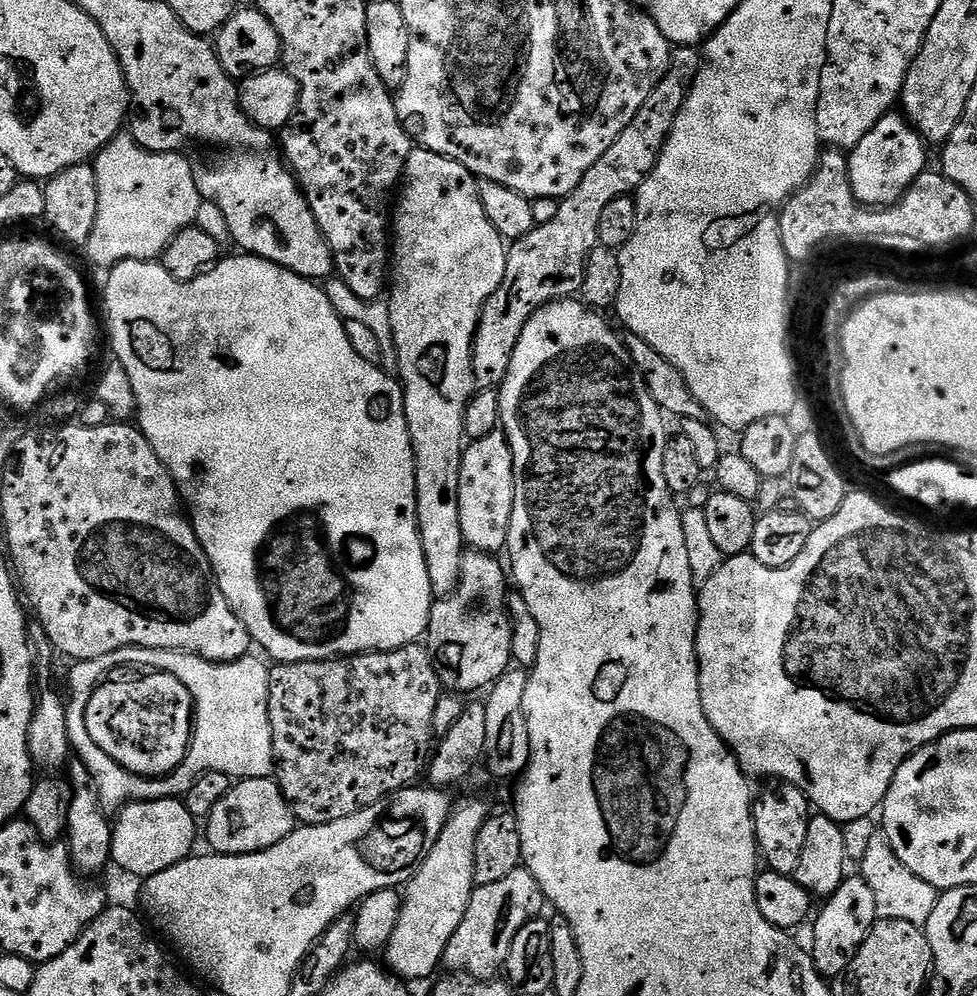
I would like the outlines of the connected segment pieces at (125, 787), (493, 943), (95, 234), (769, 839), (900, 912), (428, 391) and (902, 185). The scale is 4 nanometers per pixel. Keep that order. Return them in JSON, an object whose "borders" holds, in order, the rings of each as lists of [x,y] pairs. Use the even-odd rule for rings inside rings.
{"borders":[[[[123,648],[122,650],[114,650],[114,654],[102,654],[102,658],[90,658],[89,660],[78,660],[71,665],[72,673],[68,676],[68,688],[72,691],[72,700],[67,701],[66,707],[68,709],[68,717],[66,718],[66,726],[68,727],[68,737],[72,743],[75,755],[79,760],[86,766],[86,770],[90,770],[90,774],[96,780],[96,789],[100,792],[100,802],[104,805],[105,809],[108,810],[119,810],[124,807],[126,804],[131,804],[134,800],[166,800],[169,798],[182,798],[190,790],[190,786],[194,786],[194,782],[199,778],[203,772],[227,772],[231,774],[237,781],[249,780],[250,778],[269,778],[273,775],[274,772],[274,761],[272,758],[272,731],[270,730],[270,718],[268,717],[268,673],[270,671],[269,665],[261,659],[259,655],[249,654],[244,656],[240,660],[235,660],[229,664],[215,664],[209,660],[204,660],[200,656],[192,656],[188,652],[175,652],[174,650],[150,650],[149,648]],[[127,664],[137,664],[138,667],[144,668],[140,670],[151,670],[155,672],[169,672],[174,677],[181,680],[185,684],[186,689],[189,690],[192,695],[192,702],[194,705],[194,727],[191,731],[191,744],[188,745],[188,752],[185,754],[184,761],[177,766],[176,771],[171,775],[159,776],[156,779],[148,779],[145,776],[135,776],[126,774],[124,768],[114,760],[104,755],[103,750],[96,742],[92,741],[90,738],[90,733],[86,728],[86,718],[84,715],[87,712],[88,699],[91,695],[94,694],[97,687],[100,684],[107,681],[109,677],[113,675],[112,672],[115,668],[124,668]]],[[[523,866],[510,870],[510,874],[506,874],[506,878],[501,878],[499,882],[490,882],[490,886],[473,888],[472,897],[466,906],[466,914],[462,914],[462,922],[458,930],[454,930],[454,938],[450,938],[444,951],[443,967],[448,967],[449,973],[473,976],[476,980],[497,979],[508,963],[510,946],[514,946],[518,930],[522,930],[522,926],[526,926],[528,920],[537,919],[543,913],[540,912],[543,908],[546,908],[544,892],[538,886],[534,874],[530,874]]],[[[121,134],[115,136],[113,140],[103,148],[94,158],[94,167],[96,170],[96,177],[98,178],[98,218],[94,218],[94,230],[90,234],[86,251],[88,256],[103,270],[110,270],[116,264],[121,264],[124,260],[143,260],[145,262],[155,261],[157,258],[163,257],[166,246],[170,246],[170,242],[175,236],[180,233],[183,228],[195,227],[201,228],[205,234],[210,234],[210,238],[214,238],[214,242],[218,242],[221,246],[227,245],[231,241],[230,226],[226,226],[226,217],[223,216],[222,210],[218,210],[218,206],[202,203],[202,197],[196,179],[194,178],[194,164],[193,161],[187,160],[187,155],[179,152],[151,152],[142,147],[130,134]]],[[[772,782],[764,793],[755,797],[752,820],[756,824],[756,847],[771,871],[783,876],[795,877],[802,846],[806,846],[806,830],[810,819],[808,797],[795,784]]],[[[876,831],[874,838],[870,838],[870,846],[858,862],[858,872],[874,894],[874,906],[879,919],[910,922],[922,926],[930,918],[930,914],[934,914],[938,889],[930,886],[930,882],[922,882],[922,878],[914,874],[914,870],[906,870],[898,854],[894,854],[883,831]]],[[[413,147],[410,158],[404,167],[402,187],[399,189],[398,199],[394,204],[394,219],[390,224],[390,291],[387,293],[386,303],[390,310],[390,330],[394,330],[398,379],[400,387],[404,389],[406,426],[410,430],[410,442],[416,463],[416,517],[418,518],[418,530],[422,542],[422,554],[426,558],[426,570],[430,574],[430,586],[433,597],[436,598],[450,595],[458,586],[462,562],[466,555],[462,526],[458,522],[458,478],[462,466],[462,454],[466,447],[464,415],[468,409],[469,400],[472,399],[478,388],[476,375],[472,372],[472,345],[476,339],[476,327],[480,321],[484,303],[492,297],[494,290],[498,290],[498,286],[506,274],[506,258],[508,257],[506,242],[498,234],[498,230],[494,230],[494,226],[490,226],[490,218],[486,218],[486,210],[482,210],[482,202],[478,198],[478,190],[476,189],[477,183],[477,177],[473,176],[472,172],[466,170],[466,166],[462,166],[458,161],[437,152],[431,152],[429,148]]],[[[899,111],[887,112],[874,130],[870,130],[870,134],[866,134],[856,148],[847,153],[848,177],[853,194],[861,204],[870,208],[882,209],[896,204],[929,167],[927,150],[926,141]]]]}

